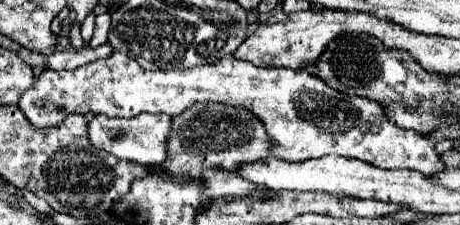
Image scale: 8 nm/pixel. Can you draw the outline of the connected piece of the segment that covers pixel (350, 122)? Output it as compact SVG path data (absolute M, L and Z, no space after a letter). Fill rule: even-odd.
M113 51L109 57L87 63L73 71L45 69L39 79L51 79L51 81L45 87L37 87L41 89L37 91L37 95L29 91L19 101L19 109L23 111L23 115L39 129L55 127L63 123L67 115L73 115L73 113L87 115L93 111L95 115L105 113L109 117L133 117L137 113L147 111L147 113L167 113L175 117L175 115L181 115L185 109L189 109L193 103L213 101L213 103L225 103L225 105L251 111L265 125L265 131L271 141L271 153L279 159L305 161L305 159L333 153L333 155L361 159L383 169L415 169L423 175L437 173L437 169L441 169L439 155L435 147L429 145L429 141L425 141L425 137L421 137L411 129L401 129L397 125L391 125L385 119L381 105L377 105L375 101L357 97L357 95L337 93L321 79L313 77L309 71L293 73L293 69L261 69L245 61L239 61L233 55L225 57L225 61L217 61L217 65L201 65L201 67L169 69L169 71L145 71L131 57L119 51Z

